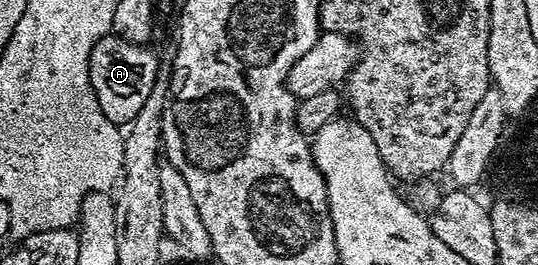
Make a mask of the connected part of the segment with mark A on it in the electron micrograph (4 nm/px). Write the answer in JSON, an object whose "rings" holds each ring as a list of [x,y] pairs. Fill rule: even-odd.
{"rings":[[[102,38],[91,53],[91,83],[95,95],[101,104],[101,112],[105,112],[107,119],[116,124],[130,124],[135,121],[141,108],[145,108],[145,100],[149,100],[149,92],[153,92],[160,72],[159,58],[151,48],[134,46],[122,38]]]}

